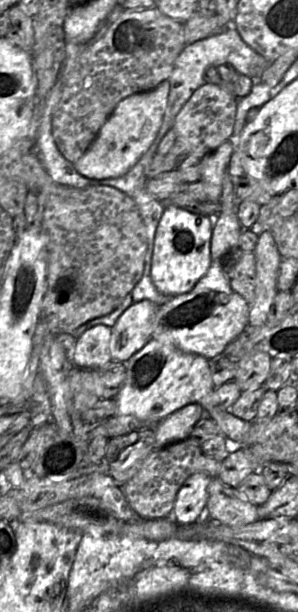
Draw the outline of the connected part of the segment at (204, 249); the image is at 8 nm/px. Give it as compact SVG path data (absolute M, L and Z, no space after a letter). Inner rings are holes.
M164 204L158 223L151 262L151 279L162 294L177 296L191 291L208 271L215 217L195 214L172 204Z

